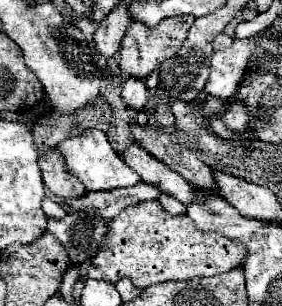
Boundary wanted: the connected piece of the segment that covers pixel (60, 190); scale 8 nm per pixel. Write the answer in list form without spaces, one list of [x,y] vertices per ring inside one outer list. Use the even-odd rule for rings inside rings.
[[[50,151],[46,155],[40,155],[38,163],[40,163],[40,171],[42,171],[44,185],[48,187],[48,191],[60,203],[68,203],[72,199],[80,199],[80,197],[84,197],[88,193],[82,187],[82,183],[74,175],[70,175],[66,171],[64,159],[56,151]]]

